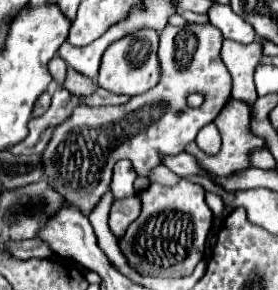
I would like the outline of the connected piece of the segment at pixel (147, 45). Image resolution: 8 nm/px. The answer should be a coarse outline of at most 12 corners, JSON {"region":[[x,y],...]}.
{"region":[[157,31],[113,41],[99,87],[131,97],[161,77]]}

